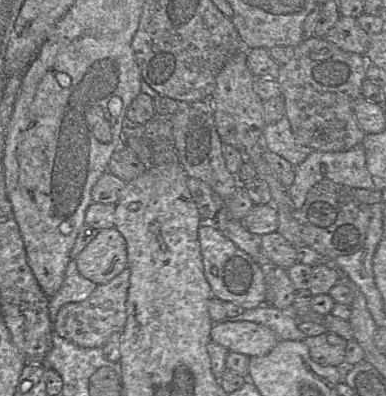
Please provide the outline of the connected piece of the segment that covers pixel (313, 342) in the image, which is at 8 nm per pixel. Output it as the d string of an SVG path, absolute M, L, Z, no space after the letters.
M323 333L306 337L311 359L322 366L347 367L345 365L345 348L347 341L333 333Z

